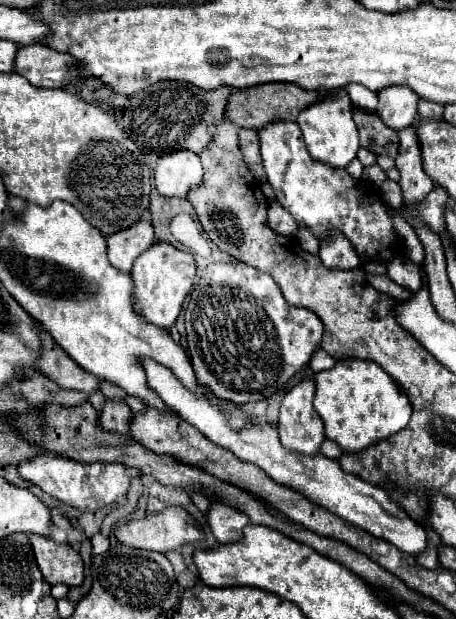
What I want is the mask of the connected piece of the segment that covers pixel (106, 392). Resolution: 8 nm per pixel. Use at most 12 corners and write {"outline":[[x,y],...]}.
{"outline":[[101,380],[100,391],[108,399],[125,400],[125,391],[116,384]]}

